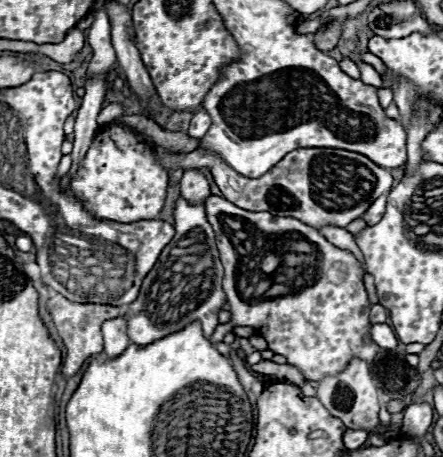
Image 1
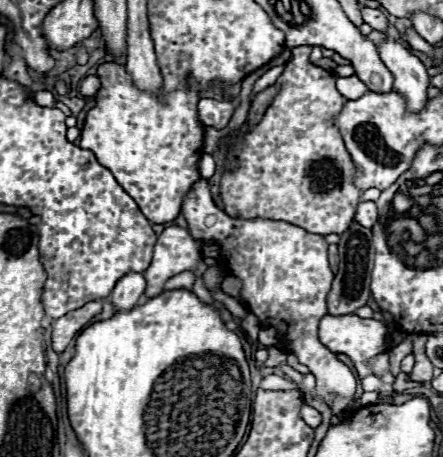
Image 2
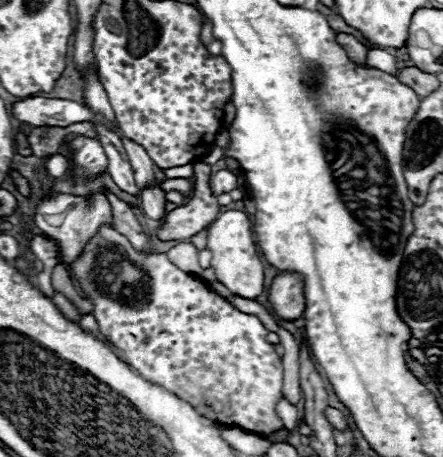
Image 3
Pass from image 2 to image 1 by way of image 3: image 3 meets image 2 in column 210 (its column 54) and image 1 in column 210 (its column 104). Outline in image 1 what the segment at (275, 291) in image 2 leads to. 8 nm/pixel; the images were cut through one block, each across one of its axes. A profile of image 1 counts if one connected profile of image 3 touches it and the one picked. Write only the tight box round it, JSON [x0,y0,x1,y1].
[206,196,378,382]

